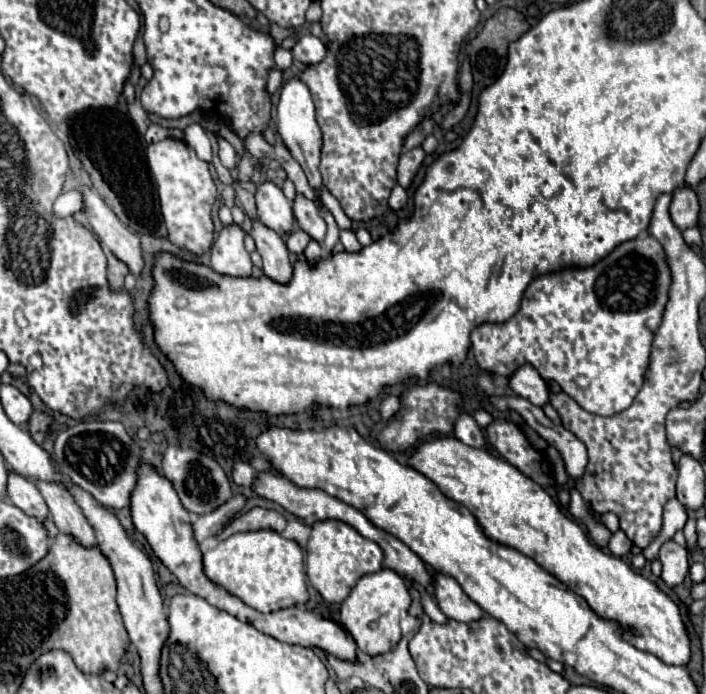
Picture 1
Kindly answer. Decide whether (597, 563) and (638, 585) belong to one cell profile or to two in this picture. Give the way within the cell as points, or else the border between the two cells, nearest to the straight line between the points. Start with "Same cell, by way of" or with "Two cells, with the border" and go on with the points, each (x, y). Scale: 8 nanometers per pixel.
Same cell, by way of (628, 579)

